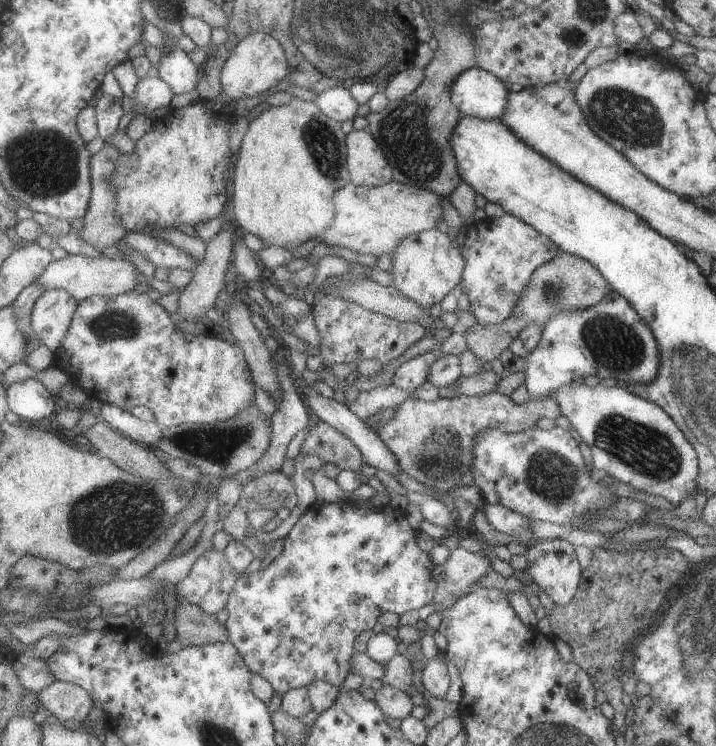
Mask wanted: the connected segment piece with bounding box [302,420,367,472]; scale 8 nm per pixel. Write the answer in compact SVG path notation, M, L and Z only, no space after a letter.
M318 420L303 444L304 455L318 455L325 463L333 463L341 470L358 472L367 462L363 451L339 429Z

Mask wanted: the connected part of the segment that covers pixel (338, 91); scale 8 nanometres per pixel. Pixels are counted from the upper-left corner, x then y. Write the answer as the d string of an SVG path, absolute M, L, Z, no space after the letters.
M335 87L322 91L320 94L316 94L316 102L327 116L340 123L347 120L354 121L361 106L347 87Z

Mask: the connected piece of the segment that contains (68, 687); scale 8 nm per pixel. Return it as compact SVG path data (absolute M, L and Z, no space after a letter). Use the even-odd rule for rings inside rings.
M57 681L39 693L43 707L62 721L84 721L95 708L93 694L82 686Z

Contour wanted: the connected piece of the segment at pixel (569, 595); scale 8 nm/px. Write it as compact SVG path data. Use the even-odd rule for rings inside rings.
M545 539L529 545L524 555L528 559L527 570L531 573L534 582L556 605L565 606L574 598L583 571L575 554L575 547L570 542L563 539Z

